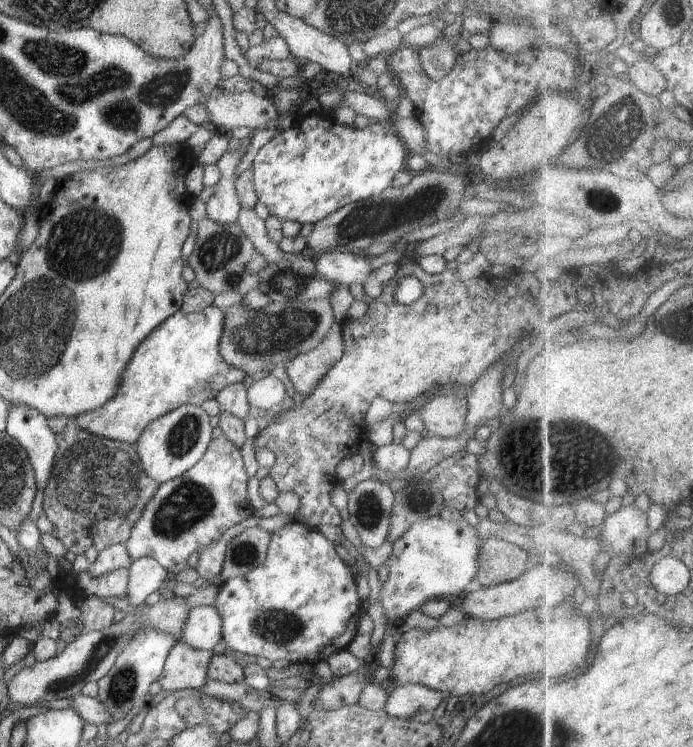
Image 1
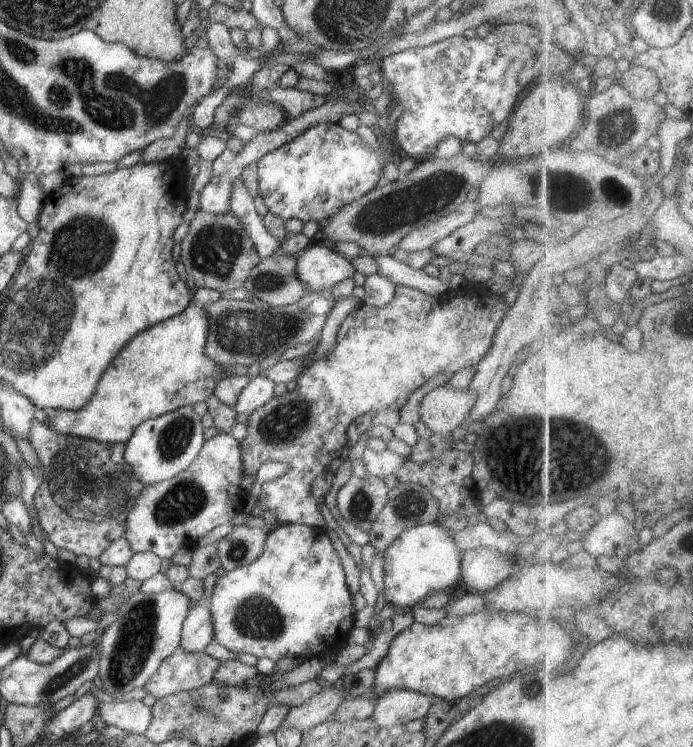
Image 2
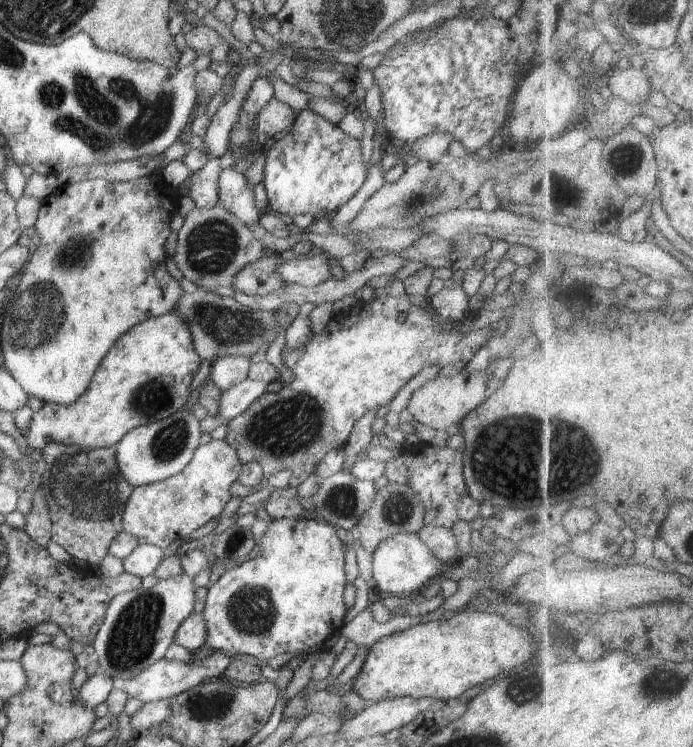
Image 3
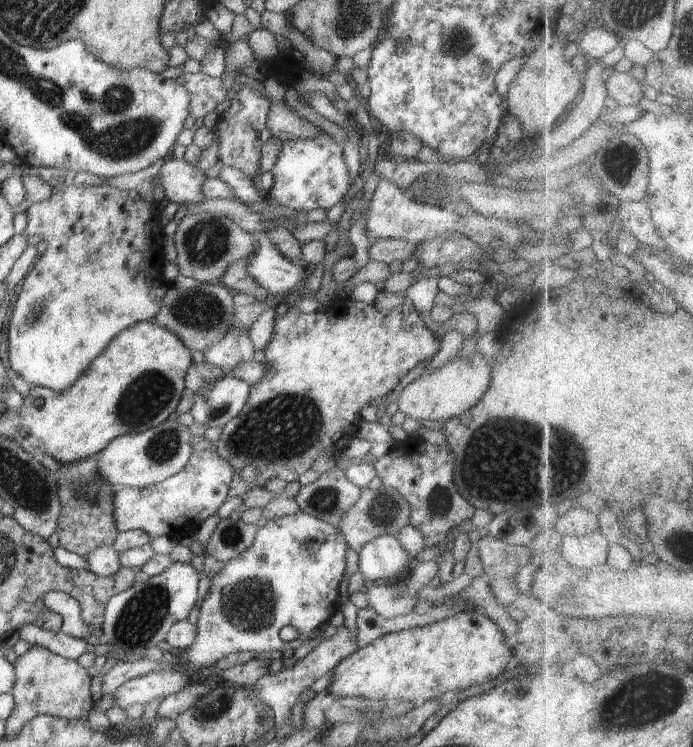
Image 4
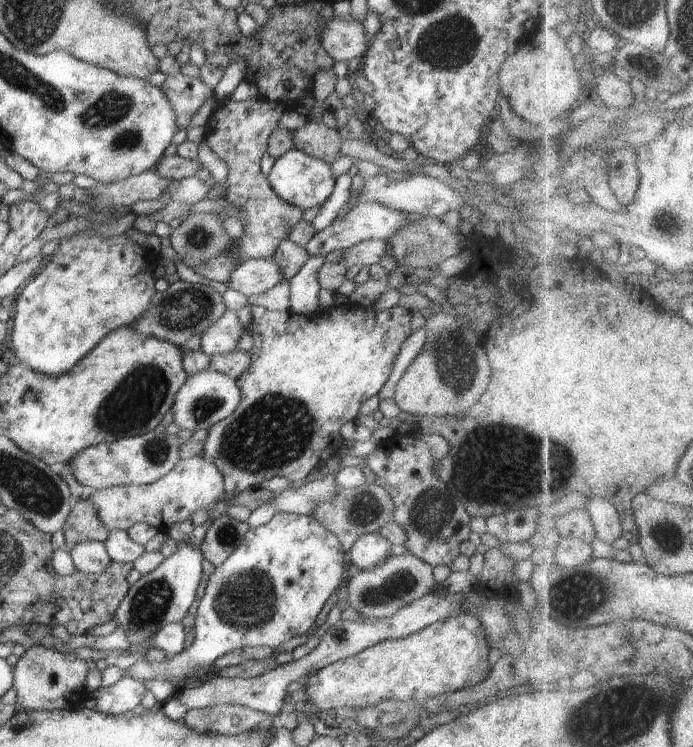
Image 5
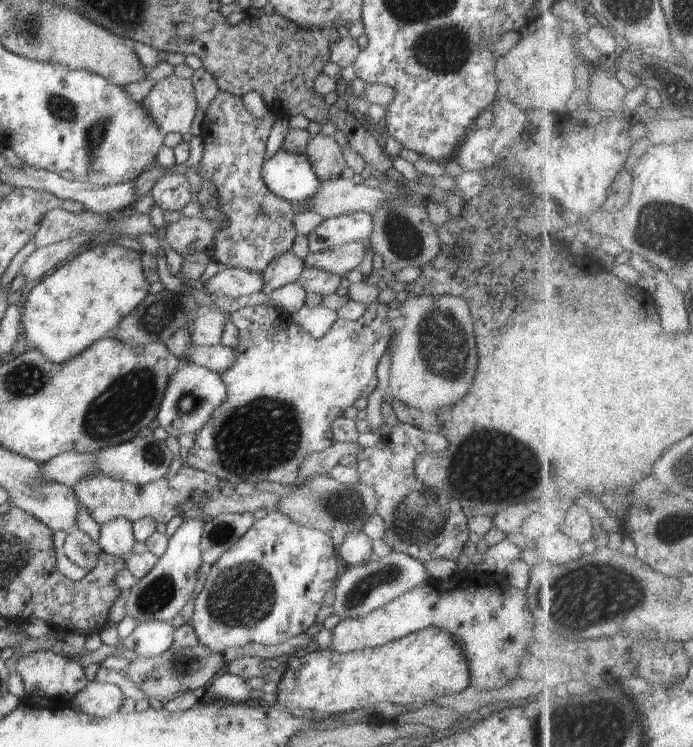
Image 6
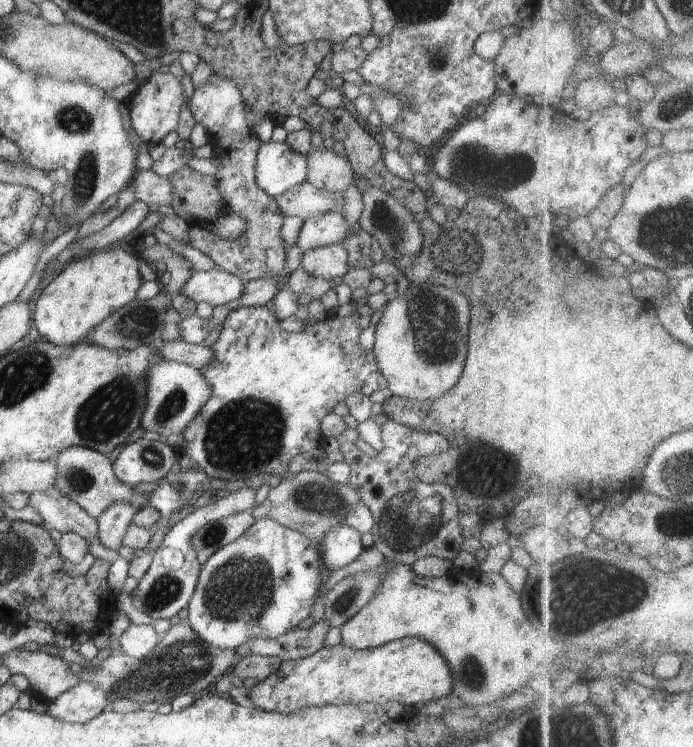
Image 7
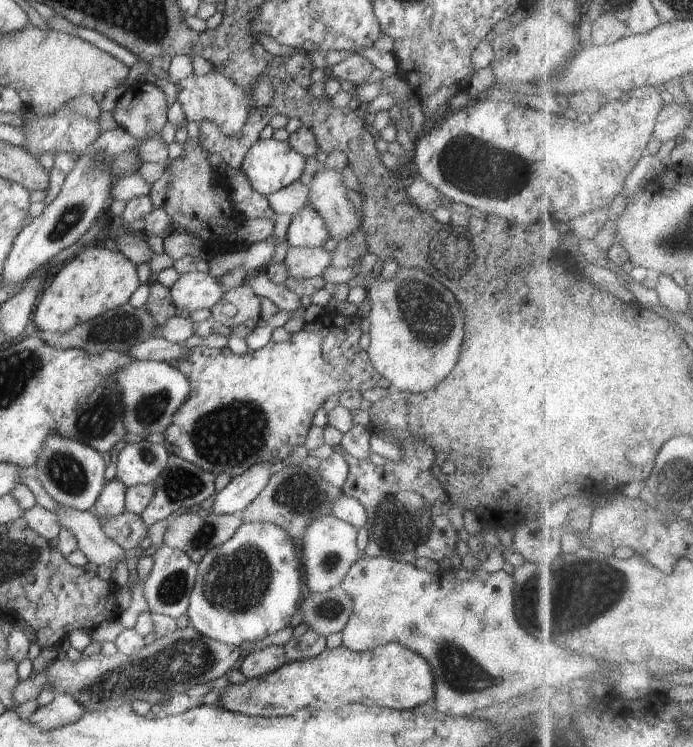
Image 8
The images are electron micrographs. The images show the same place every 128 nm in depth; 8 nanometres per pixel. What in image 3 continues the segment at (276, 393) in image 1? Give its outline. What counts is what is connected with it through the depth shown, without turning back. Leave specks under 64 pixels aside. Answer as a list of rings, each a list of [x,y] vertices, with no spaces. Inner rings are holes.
[[[244,379],[221,391],[216,417],[226,423],[242,414],[259,396],[266,394],[267,383],[262,380]]]

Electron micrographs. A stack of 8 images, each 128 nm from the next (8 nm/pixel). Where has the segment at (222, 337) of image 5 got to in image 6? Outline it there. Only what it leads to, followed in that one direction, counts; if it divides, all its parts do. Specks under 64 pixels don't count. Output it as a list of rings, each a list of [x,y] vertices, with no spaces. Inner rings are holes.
[[[211,308],[196,318],[191,340],[195,346],[218,346],[222,345],[221,338],[226,318],[224,311],[219,308]]]

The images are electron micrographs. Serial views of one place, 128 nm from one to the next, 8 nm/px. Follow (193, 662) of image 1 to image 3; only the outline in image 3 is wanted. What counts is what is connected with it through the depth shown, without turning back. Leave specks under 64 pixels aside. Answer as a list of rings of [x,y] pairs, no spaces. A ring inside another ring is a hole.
[[[214,651],[209,657],[202,660],[194,660],[192,664],[176,660],[169,661],[163,658],[140,672],[140,674],[122,682],[122,689],[126,692],[128,698],[138,698],[144,703],[171,699],[202,681],[223,679],[225,670],[232,661],[234,660],[230,658],[230,655],[220,651]]]

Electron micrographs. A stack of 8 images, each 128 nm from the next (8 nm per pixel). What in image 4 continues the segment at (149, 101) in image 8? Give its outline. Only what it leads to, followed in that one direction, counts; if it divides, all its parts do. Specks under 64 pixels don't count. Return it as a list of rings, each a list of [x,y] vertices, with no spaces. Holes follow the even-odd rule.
[[[182,72],[175,81],[189,94],[188,114],[192,121],[204,118],[231,94],[221,78],[206,76],[202,72],[194,74]]]

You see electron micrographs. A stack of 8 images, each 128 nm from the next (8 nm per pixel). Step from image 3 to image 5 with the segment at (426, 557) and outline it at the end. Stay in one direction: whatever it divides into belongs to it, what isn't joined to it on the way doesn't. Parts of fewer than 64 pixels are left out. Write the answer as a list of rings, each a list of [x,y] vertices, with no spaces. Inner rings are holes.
[[[376,533],[363,534],[356,539],[350,553],[350,562],[354,570],[370,570],[390,556],[392,543]]]

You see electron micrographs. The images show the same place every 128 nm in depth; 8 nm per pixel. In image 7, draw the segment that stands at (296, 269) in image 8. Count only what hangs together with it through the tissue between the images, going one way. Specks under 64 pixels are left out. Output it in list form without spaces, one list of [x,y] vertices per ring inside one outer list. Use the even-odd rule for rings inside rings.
[[[336,243],[308,252],[304,251],[300,267],[312,276],[327,279],[340,278],[349,270],[348,250],[344,248],[344,244]]]

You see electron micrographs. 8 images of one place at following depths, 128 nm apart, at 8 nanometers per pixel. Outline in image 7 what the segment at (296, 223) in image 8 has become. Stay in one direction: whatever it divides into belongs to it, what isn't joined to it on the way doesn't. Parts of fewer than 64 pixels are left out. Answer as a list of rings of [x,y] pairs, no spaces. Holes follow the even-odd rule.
[[[326,212],[308,218],[300,230],[297,245],[302,251],[341,243],[350,236],[345,218],[340,212]]]

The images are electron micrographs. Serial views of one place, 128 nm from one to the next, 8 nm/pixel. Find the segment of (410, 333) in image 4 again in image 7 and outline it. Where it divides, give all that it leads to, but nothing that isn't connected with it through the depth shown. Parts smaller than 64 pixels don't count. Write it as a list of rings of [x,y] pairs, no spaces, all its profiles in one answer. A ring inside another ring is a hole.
[[[368,304],[361,305],[357,308],[356,312],[352,312],[348,317],[335,317],[328,314],[324,317],[322,322],[310,326],[308,330],[302,332],[286,332],[280,328],[278,324],[278,318],[268,310],[266,305],[241,307],[232,310],[226,321],[223,324],[222,333],[218,336],[218,340],[212,344],[211,348],[214,352],[214,358],[212,358],[212,364],[204,366],[199,370],[202,372],[202,376],[206,376],[206,380],[210,382],[210,388],[212,388],[212,396],[210,400],[202,406],[202,410],[198,412],[198,416],[190,422],[190,426],[186,428],[184,432],[183,447],[176,450],[176,452],[182,451],[183,454],[189,456],[198,467],[204,470],[205,474],[210,478],[219,478],[225,481],[248,481],[252,478],[260,475],[260,473],[286,475],[291,460],[299,453],[309,452],[316,447],[322,447],[325,443],[325,437],[320,428],[320,422],[324,416],[332,413],[334,407],[341,402],[344,402],[346,398],[353,394],[363,394],[370,396],[372,392],[388,387],[386,377],[380,372],[378,368],[378,362],[376,362],[376,354],[373,349],[366,349],[360,346],[359,337],[362,330],[370,326],[370,318],[374,309]]]

